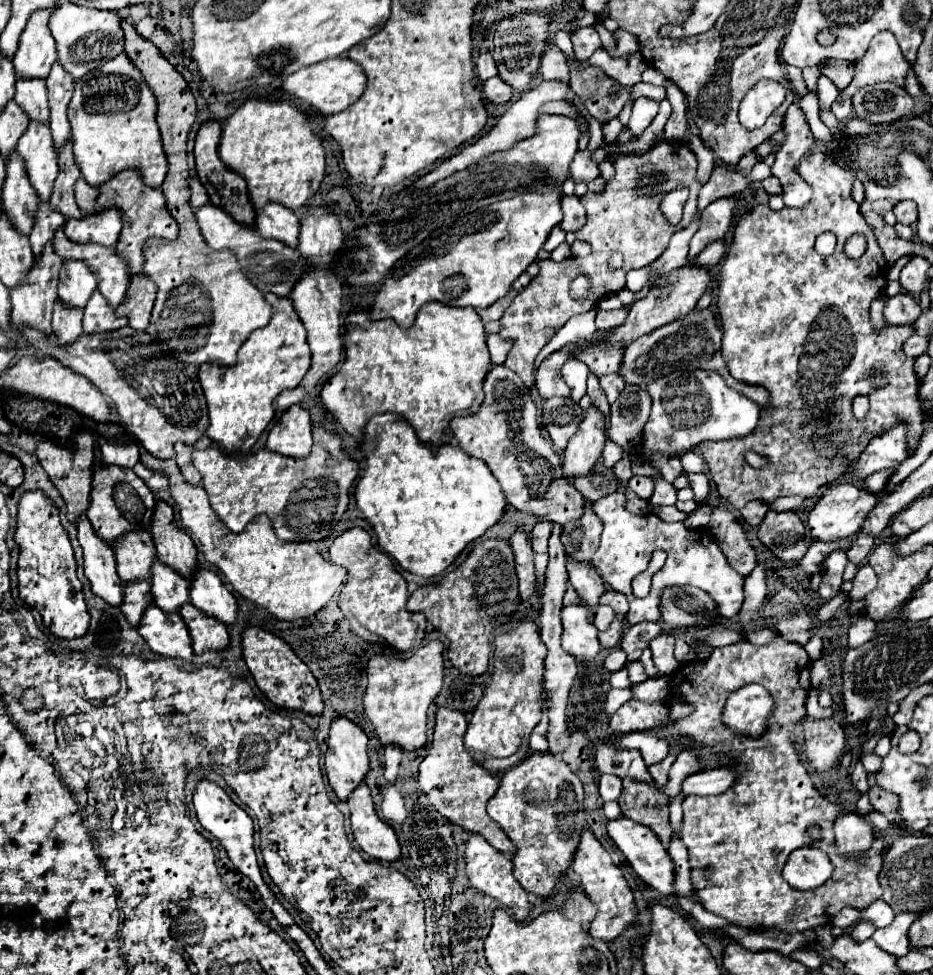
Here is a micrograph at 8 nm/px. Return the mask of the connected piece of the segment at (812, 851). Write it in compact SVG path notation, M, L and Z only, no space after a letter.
M817 847L795 849L783 867L783 879L799 891L823 885L831 877L831 873L833 873L831 861Z

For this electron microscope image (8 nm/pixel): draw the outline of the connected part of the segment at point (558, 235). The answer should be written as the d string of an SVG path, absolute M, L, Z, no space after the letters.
M557 225L557 227L555 227L551 233L549 233L549 237L547 237L547 241L545 241L543 249L551 253L551 251L553 251L553 249L555 249L559 243L563 243L563 241L565 241L565 231L563 231L563 229Z

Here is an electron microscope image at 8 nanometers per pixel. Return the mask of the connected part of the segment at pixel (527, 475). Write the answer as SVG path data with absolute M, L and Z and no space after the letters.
M493 365L489 369L483 381L483 391L485 401L475 415L451 419L451 431L457 445L471 457L487 463L499 481L507 503L515 509L545 515L545 519L559 525L577 521L583 515L585 497L563 479L559 455L541 435L531 391L511 369L503 365Z

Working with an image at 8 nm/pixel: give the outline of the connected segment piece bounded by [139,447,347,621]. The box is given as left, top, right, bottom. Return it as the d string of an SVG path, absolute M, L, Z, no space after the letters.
M143 447L139 451L141 451L141 463L147 469L163 473L169 479L169 491L175 503L179 505L181 523L195 539L199 539L205 559L213 563L217 569L221 569L221 573L241 597L267 609L275 619L297 621L325 607L327 601L333 597L333 593L339 589L339 585L343 585L347 577L347 571L343 567L327 563L319 555L319 551L307 541L299 543L279 541L273 533L273 525L267 515L255 517L245 527L243 533L231 533L231 531L225 533L225 525L211 509L203 487L189 485L183 479L175 459L157 459L151 453L147 453Z

